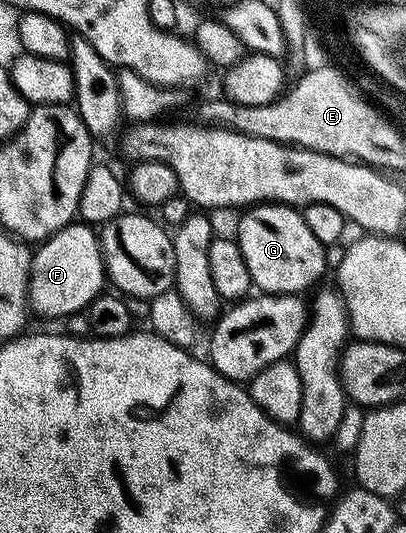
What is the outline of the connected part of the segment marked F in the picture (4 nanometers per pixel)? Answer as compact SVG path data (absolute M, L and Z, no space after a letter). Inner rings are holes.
M73 221L43 240L32 256L28 301L33 312L59 320L83 312L106 287L104 258L97 232L83 221ZM105 283L105 287L104 287Z

